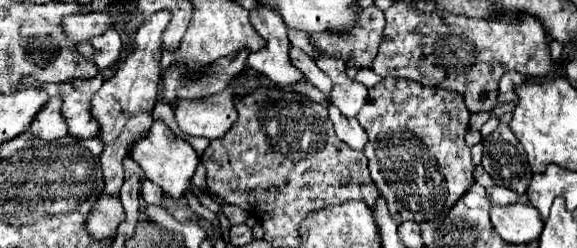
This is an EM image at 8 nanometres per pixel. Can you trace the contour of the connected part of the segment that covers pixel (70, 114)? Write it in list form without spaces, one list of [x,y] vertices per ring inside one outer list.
[[[101,74],[91,80],[71,80],[59,84],[39,82],[31,76],[23,76],[17,90],[42,88],[49,97],[60,96],[69,134],[75,138],[95,138],[99,134],[99,124],[91,114],[91,96],[101,88],[103,82],[105,78]]]

